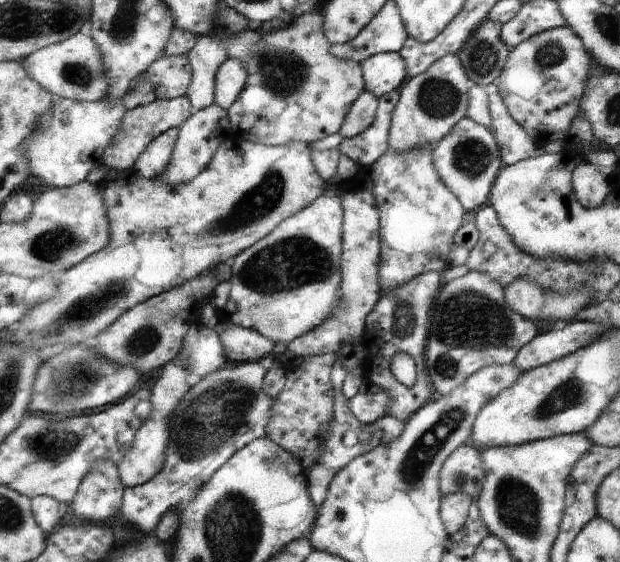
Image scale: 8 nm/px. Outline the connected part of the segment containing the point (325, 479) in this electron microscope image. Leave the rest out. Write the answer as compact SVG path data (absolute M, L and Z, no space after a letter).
M338 354L334 365L332 365L332 371L330 371L330 383L332 383L334 391L334 408L332 409L330 421L332 425L330 425L330 429L324 435L320 457L316 459L316 463L310 467L310 470L306 471L308 474L309 493L312 495L313 502L317 503L318 509L320 509L320 505L325 504L329 485L333 482L333 478L347 464L350 464L350 461L357 459L364 453L369 453L372 449L378 448L378 445L394 441L396 437L401 437L401 434L405 432L405 422L401 418L389 415L374 424L366 425L358 421L350 409L349 400L341 393L347 376L348 371L345 370L342 354Z

